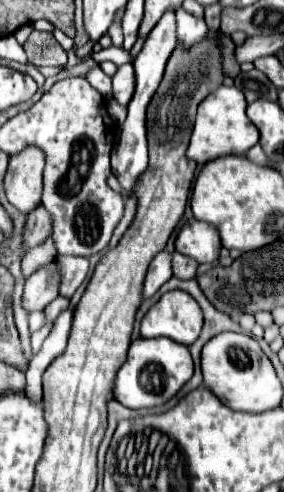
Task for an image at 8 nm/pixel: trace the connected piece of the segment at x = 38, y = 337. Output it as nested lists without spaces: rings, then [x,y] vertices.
[[[46,324],[46,326],[42,326],[38,332],[34,332],[34,334],[32,334],[32,352],[34,352],[34,354],[38,354],[38,352],[40,352],[42,342],[44,342],[44,338],[50,334],[50,330],[52,330],[52,326],[50,326],[50,324]]]

